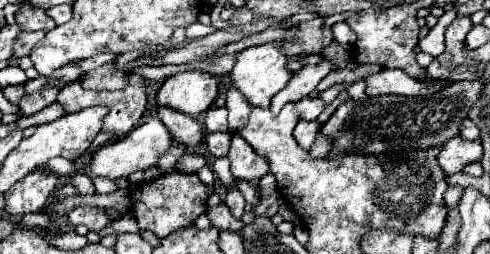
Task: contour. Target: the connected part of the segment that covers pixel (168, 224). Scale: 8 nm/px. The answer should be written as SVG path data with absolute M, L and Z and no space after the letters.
M166 173L154 181L148 183L134 183L128 189L130 195L130 205L132 205L132 215L140 229L152 231L158 237L166 237L176 229L192 225L204 211L206 211L206 201L210 195L210 189L198 179L196 173Z

